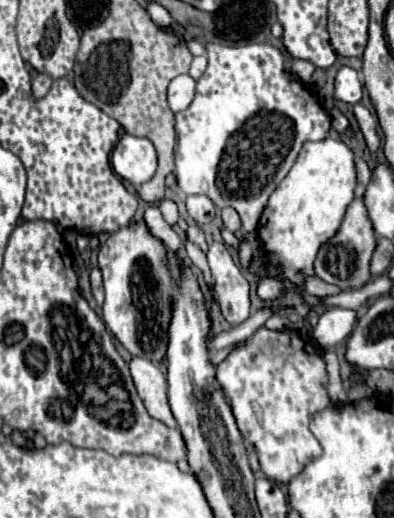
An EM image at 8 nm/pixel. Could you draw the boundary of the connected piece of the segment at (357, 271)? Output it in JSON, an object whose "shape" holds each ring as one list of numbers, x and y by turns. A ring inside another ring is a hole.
{"shape":[[353,199,347,207,345,219,337,231,337,235,327,241,317,255,315,261,315,273,319,279,339,285,341,289,359,289,371,279,371,257,377,245,377,233,371,225,371,219,367,217,367,207,363,205,363,199]]}

